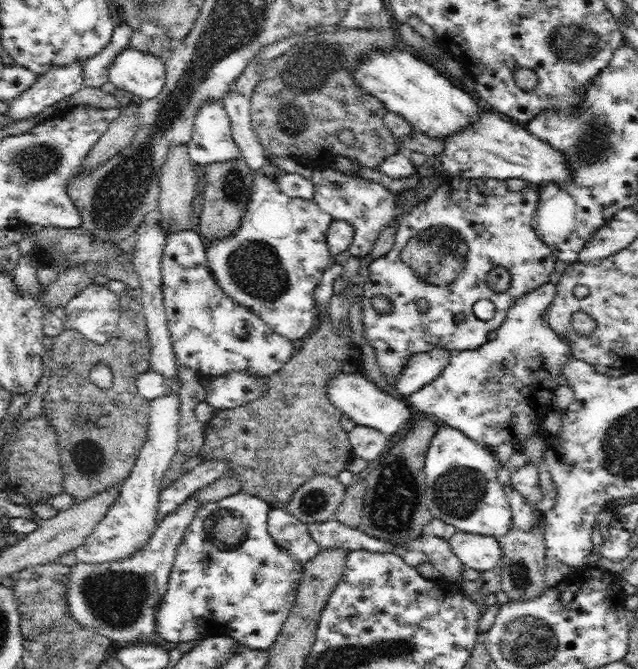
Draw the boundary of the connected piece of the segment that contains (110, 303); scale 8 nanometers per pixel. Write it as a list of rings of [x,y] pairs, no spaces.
[[[89,284],[65,306],[66,327],[82,333],[87,340],[107,348],[107,342],[117,334],[119,296],[106,285]]]

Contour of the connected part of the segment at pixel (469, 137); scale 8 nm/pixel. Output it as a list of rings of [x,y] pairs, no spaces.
[[[486,107],[474,125],[471,123],[466,129],[444,142],[445,152],[442,154],[444,176],[466,179],[494,178],[500,181],[520,178],[538,186],[566,183],[573,178],[573,173],[560,151],[531,134],[524,125],[513,123]]]

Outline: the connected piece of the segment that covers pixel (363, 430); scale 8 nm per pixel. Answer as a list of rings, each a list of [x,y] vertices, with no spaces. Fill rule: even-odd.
[[[355,425],[347,433],[351,444],[351,454],[367,462],[378,459],[388,439],[379,430],[370,426]]]

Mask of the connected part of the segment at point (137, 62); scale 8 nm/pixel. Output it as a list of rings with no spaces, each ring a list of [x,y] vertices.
[[[130,46],[115,54],[112,66],[108,70],[108,80],[115,84],[116,88],[127,90],[139,99],[156,98],[160,94],[160,90],[164,88],[165,76],[166,71],[163,59]]]

